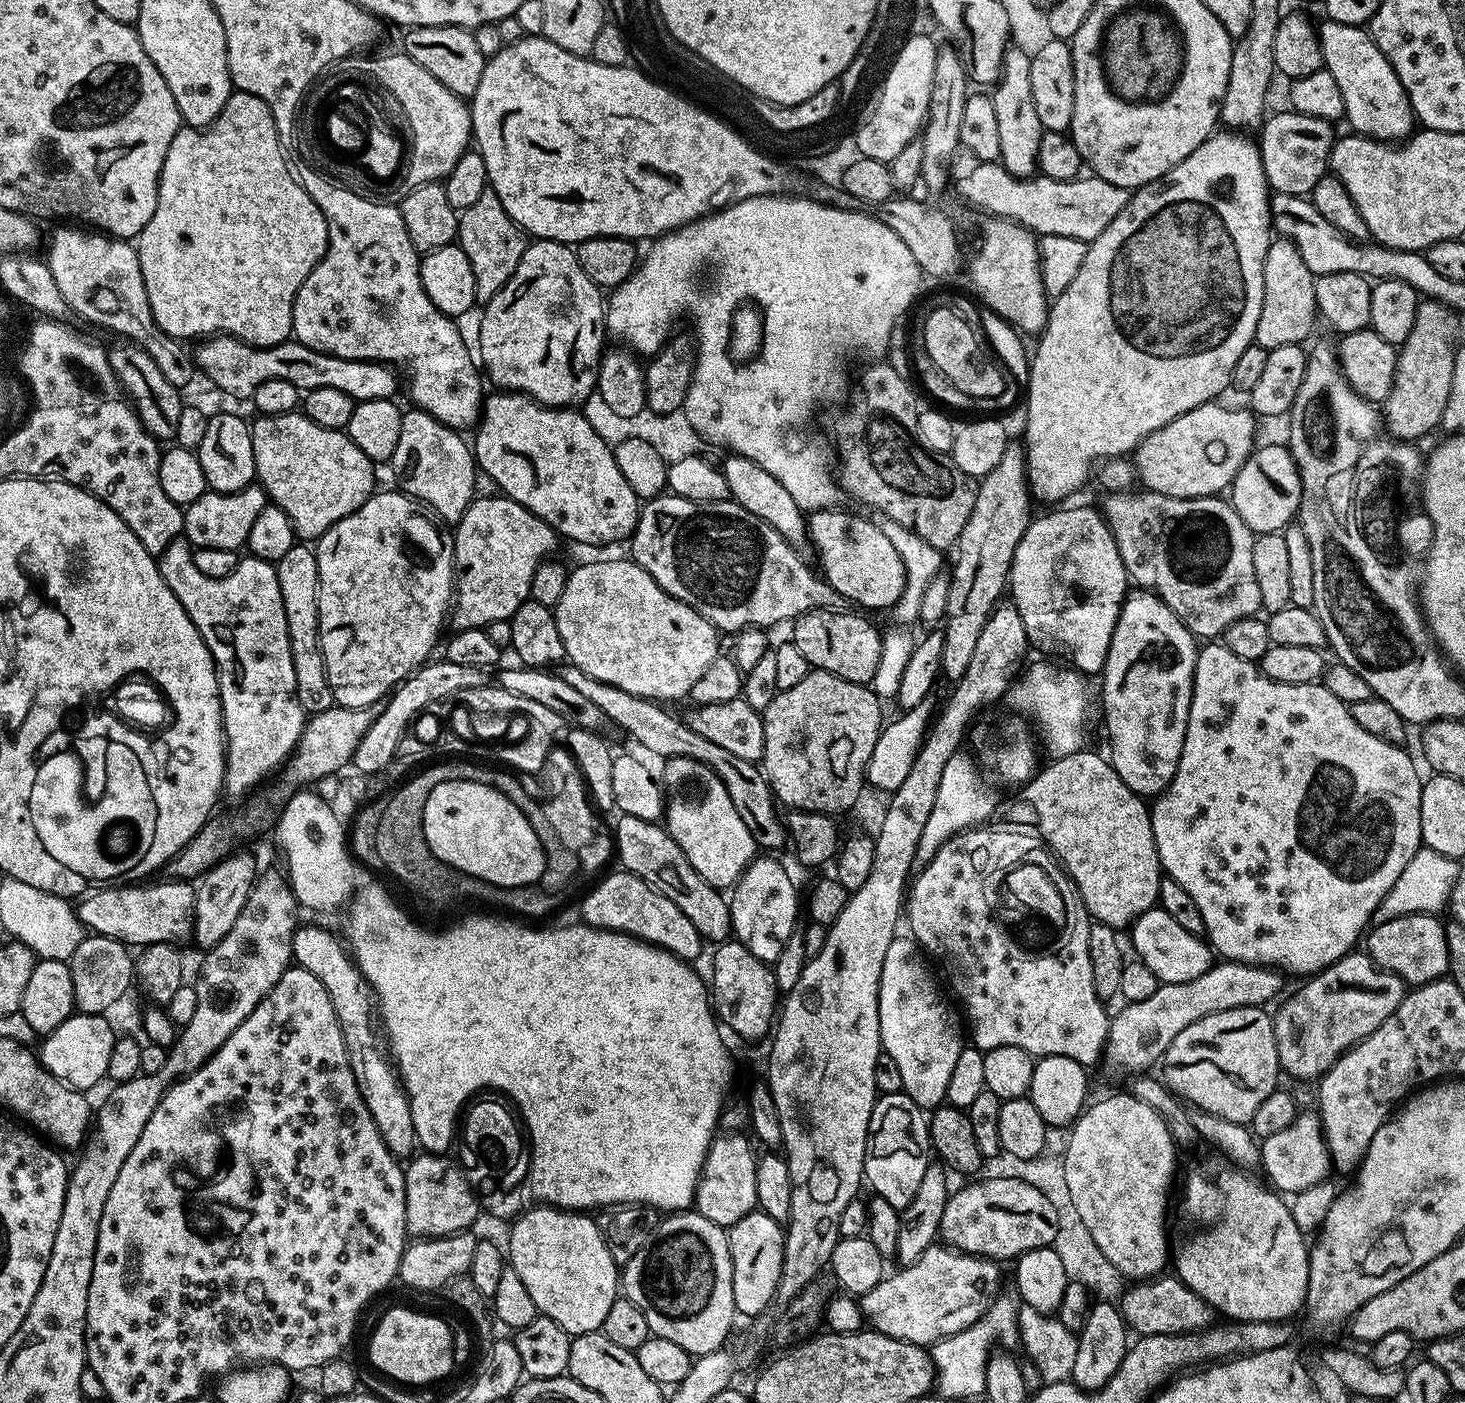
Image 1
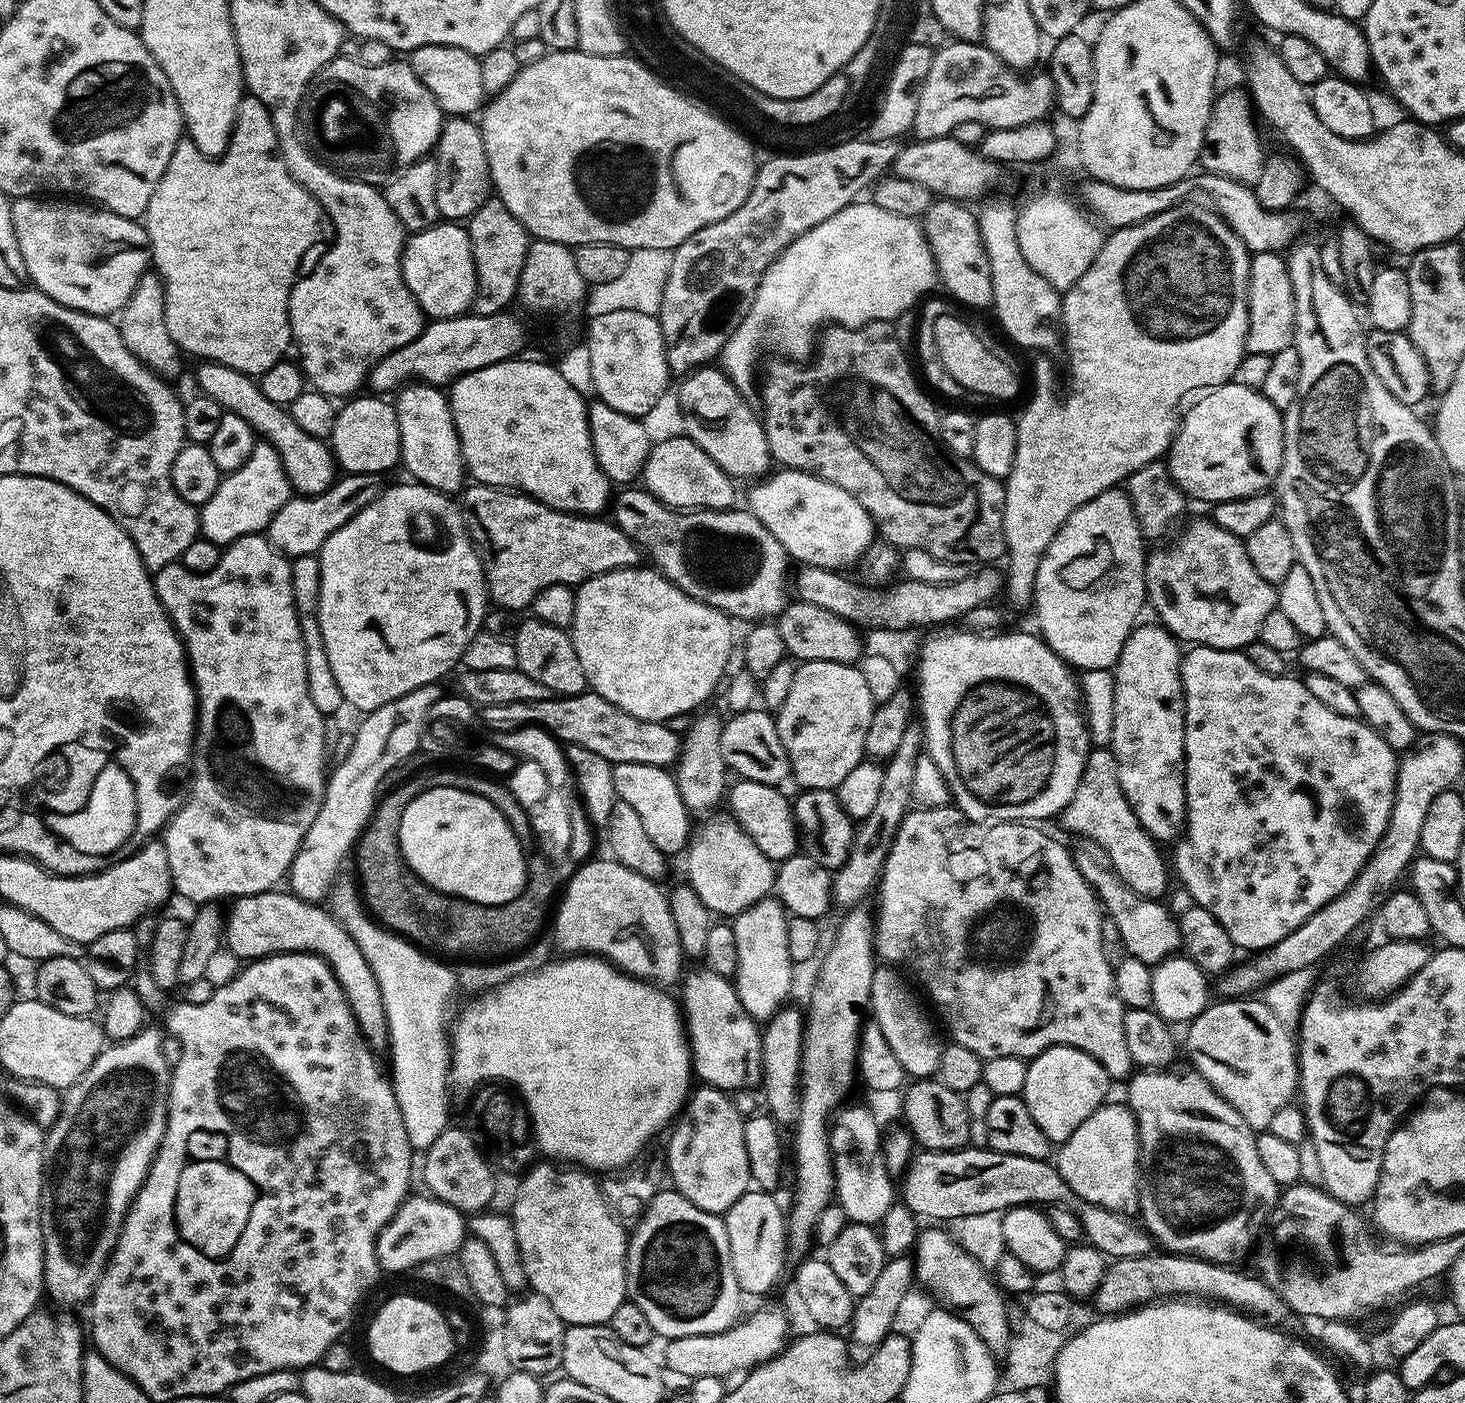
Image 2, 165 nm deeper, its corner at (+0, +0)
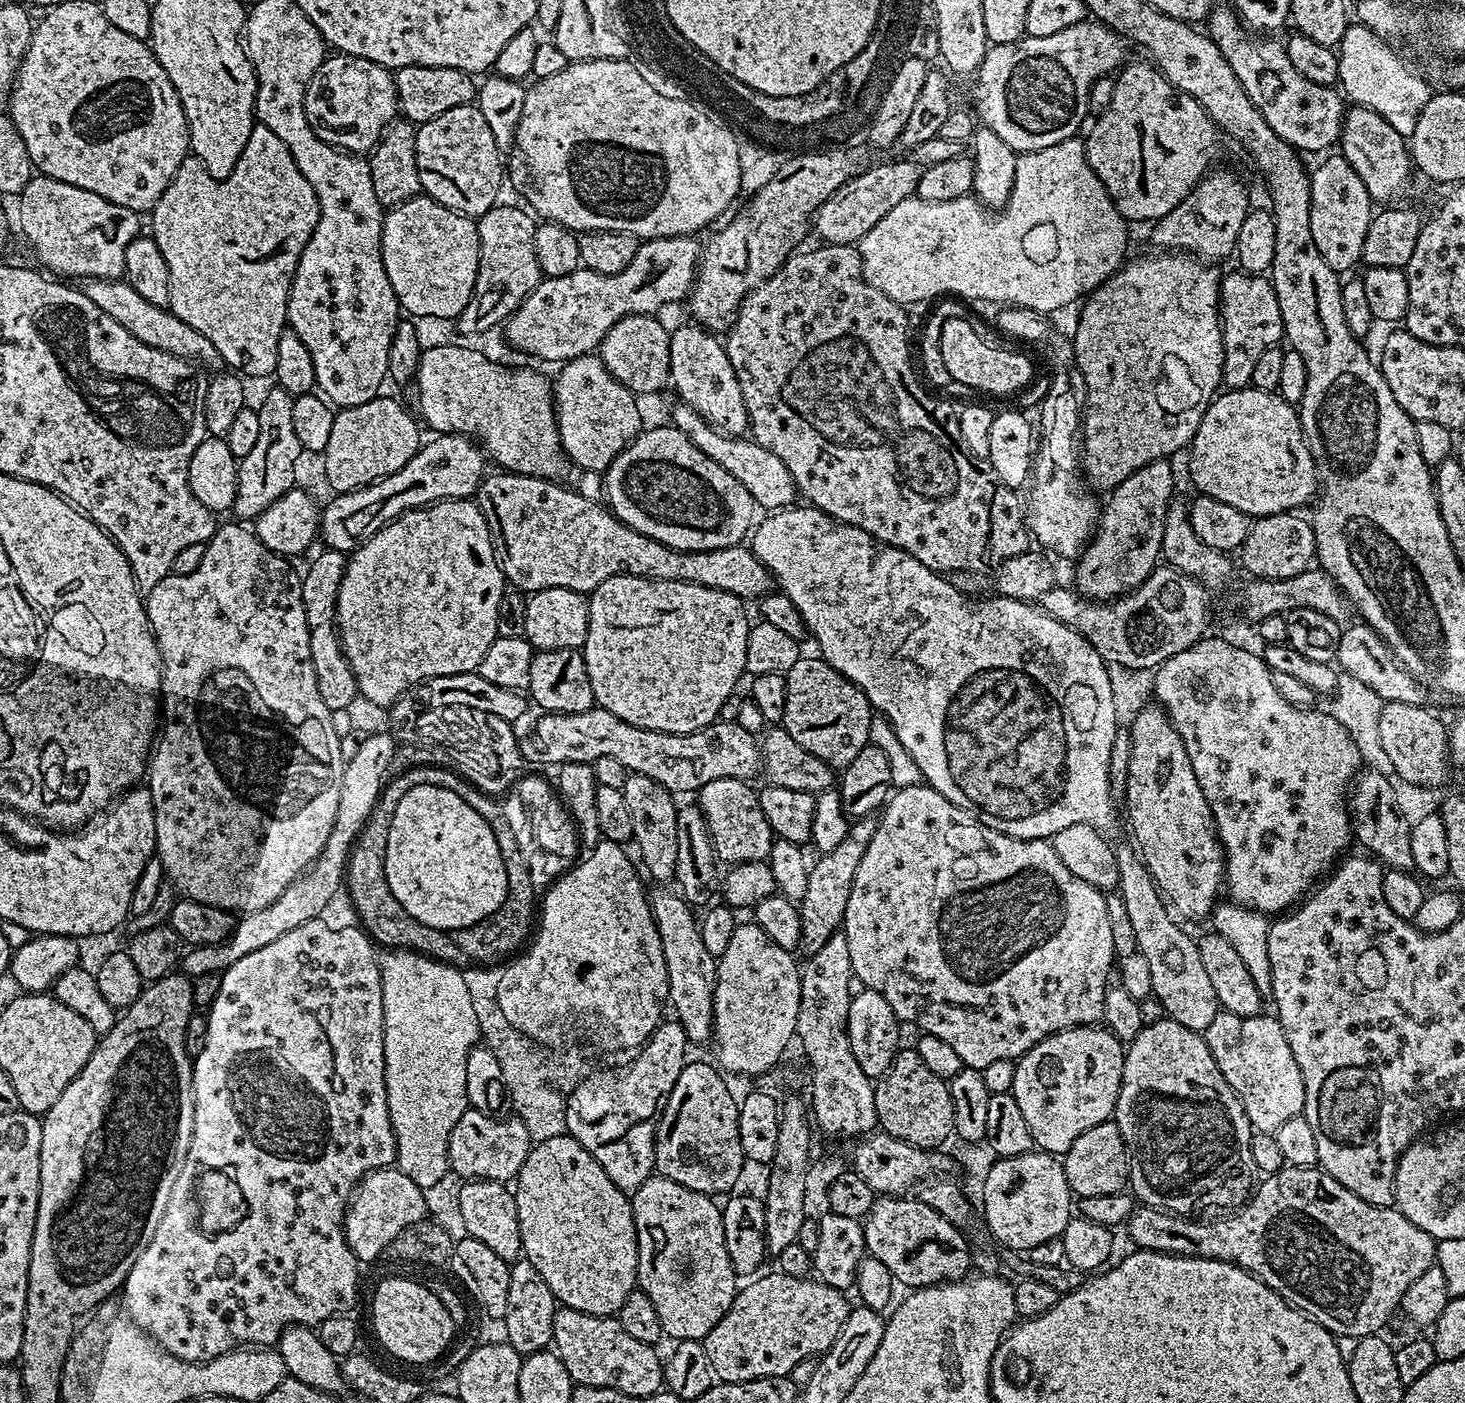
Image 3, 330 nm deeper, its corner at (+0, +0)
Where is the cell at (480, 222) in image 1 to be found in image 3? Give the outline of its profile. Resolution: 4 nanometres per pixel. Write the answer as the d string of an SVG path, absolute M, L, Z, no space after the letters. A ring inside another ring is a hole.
M497 203L495 208L476 220L476 233L480 239L478 274L470 302L458 317L460 332L464 336L499 329L542 279L538 258L534 254L537 221L531 211L504 203Z

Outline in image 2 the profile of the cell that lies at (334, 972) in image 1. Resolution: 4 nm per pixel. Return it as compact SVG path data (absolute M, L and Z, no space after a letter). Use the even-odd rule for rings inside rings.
M280 891L235 897L231 901L232 909L227 909L224 918L223 947L229 948L240 962L261 960L263 956L273 956L279 952L312 952L324 957L346 994L364 1039L373 1049L387 1049L388 1023L386 1010L382 1006L382 994L378 990L374 970L370 970L366 958L362 958L362 950L358 950L358 942L350 938L327 907L293 896L291 891Z

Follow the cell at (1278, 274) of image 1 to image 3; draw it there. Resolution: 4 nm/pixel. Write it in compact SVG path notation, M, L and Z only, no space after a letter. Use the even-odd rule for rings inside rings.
M1225 271L1220 282L1220 329L1224 351L1222 384L1228 390L1249 387L1258 357L1285 339L1282 310L1278 310L1278 294L1271 279L1264 274L1235 271Z

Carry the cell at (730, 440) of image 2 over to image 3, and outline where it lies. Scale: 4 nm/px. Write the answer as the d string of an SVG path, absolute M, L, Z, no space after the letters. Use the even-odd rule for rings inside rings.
M687 322L680 329L674 330L669 338L669 370L671 387L676 387L676 392L681 401L689 404L710 426L714 426L725 436L744 436L749 431L746 402L742 398L742 386L738 386L738 378L734 374L734 366L730 366L728 349L722 343L719 335L713 334L706 328L700 327L695 322Z

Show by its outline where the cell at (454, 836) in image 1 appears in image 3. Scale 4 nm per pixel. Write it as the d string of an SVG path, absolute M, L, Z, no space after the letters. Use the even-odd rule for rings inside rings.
M440 784L416 786L403 795L394 820L390 822L385 878L393 896L406 908L407 914L419 923L449 934L474 926L482 922L482 918L494 914L508 893L504 856L488 820L482 818L482 814L478 814L478 810L474 810L474 806L466 803L454 790L443 788Z

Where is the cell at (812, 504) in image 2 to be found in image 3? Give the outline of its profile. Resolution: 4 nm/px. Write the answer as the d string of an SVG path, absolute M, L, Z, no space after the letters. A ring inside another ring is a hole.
M683 402L671 405L670 424L682 434L686 434L686 438L690 438L690 442L694 442L694 446L698 446L698 450L702 450L702 454L706 454L711 460L718 462L718 466L722 466L722 470L726 470L726 474L734 474L734 478L738 478L738 482L742 482L742 486L746 486L746 490L761 509L779 510L797 503L796 483L790 470L786 470L786 466L782 466L782 458L778 458L755 440L744 436L725 436L723 432L710 426L710 422L706 422L706 418L702 418L702 414L698 414L698 410L694 410L689 404Z

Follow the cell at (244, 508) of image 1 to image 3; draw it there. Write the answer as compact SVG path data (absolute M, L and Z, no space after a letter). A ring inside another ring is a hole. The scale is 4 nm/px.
M272 386L256 408L258 439L250 454L239 457L238 490L231 506L231 511L241 516L237 516L241 521L255 521L262 510L266 510L266 506L278 502L278 498L282 498L282 494L286 494L297 483L296 463L302 457L302 449L294 434L293 399L286 390Z

